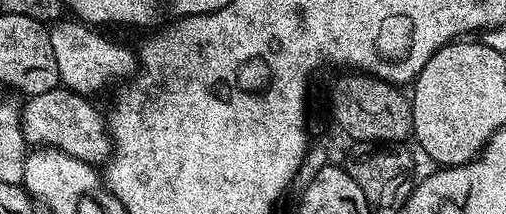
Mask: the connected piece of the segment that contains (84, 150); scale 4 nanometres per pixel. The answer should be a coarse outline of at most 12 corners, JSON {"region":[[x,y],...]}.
{"region":[[66,87],[26,98],[28,146],[96,167],[111,134],[94,100]]}

